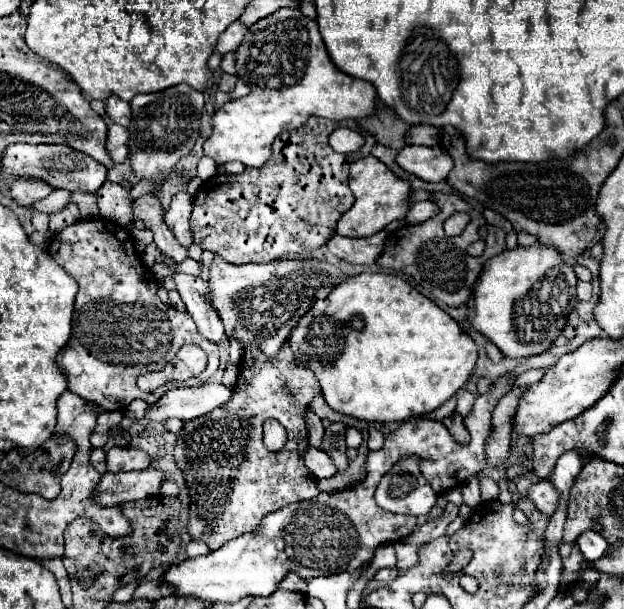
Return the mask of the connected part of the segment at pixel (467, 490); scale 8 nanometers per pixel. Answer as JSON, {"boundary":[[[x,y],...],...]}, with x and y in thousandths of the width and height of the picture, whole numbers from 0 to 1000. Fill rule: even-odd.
{"boundary":[[[766,782],[747,788],[747,795],[740,795],[740,818],[744,828],[753,834],[763,834],[769,828],[769,801],[766,801]]]}

